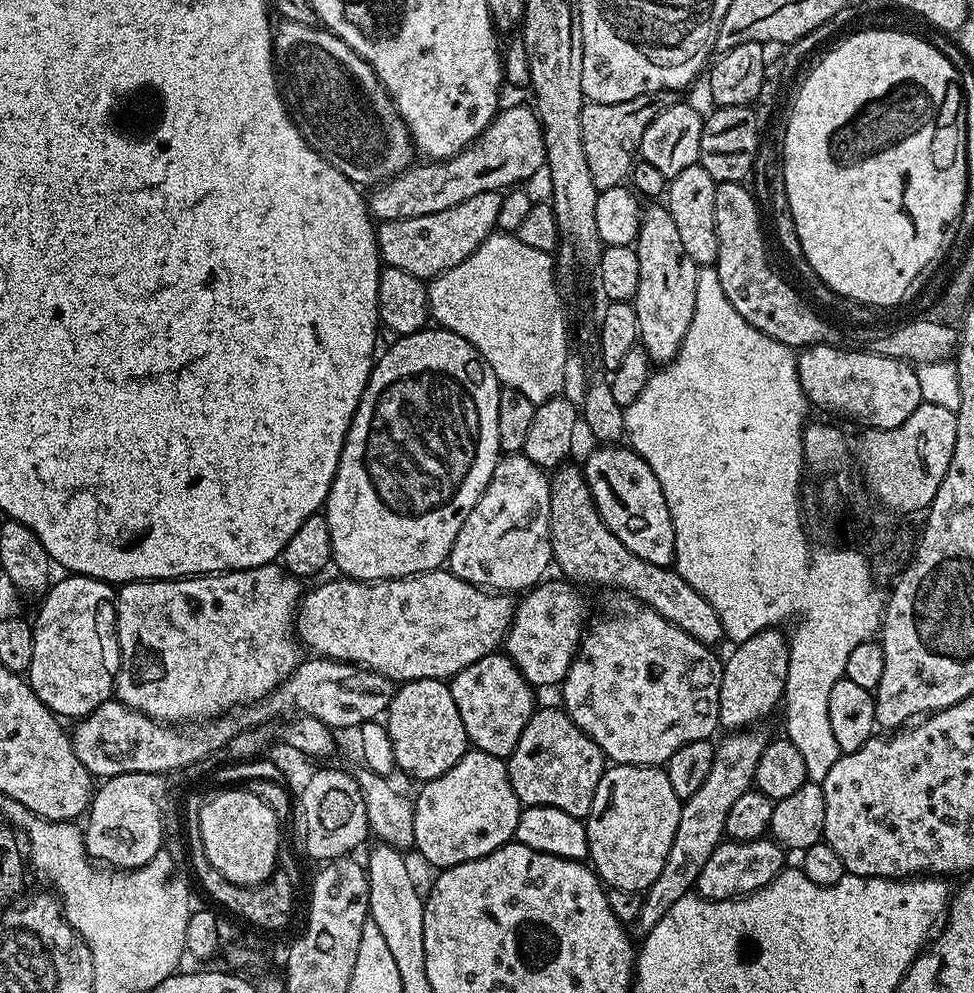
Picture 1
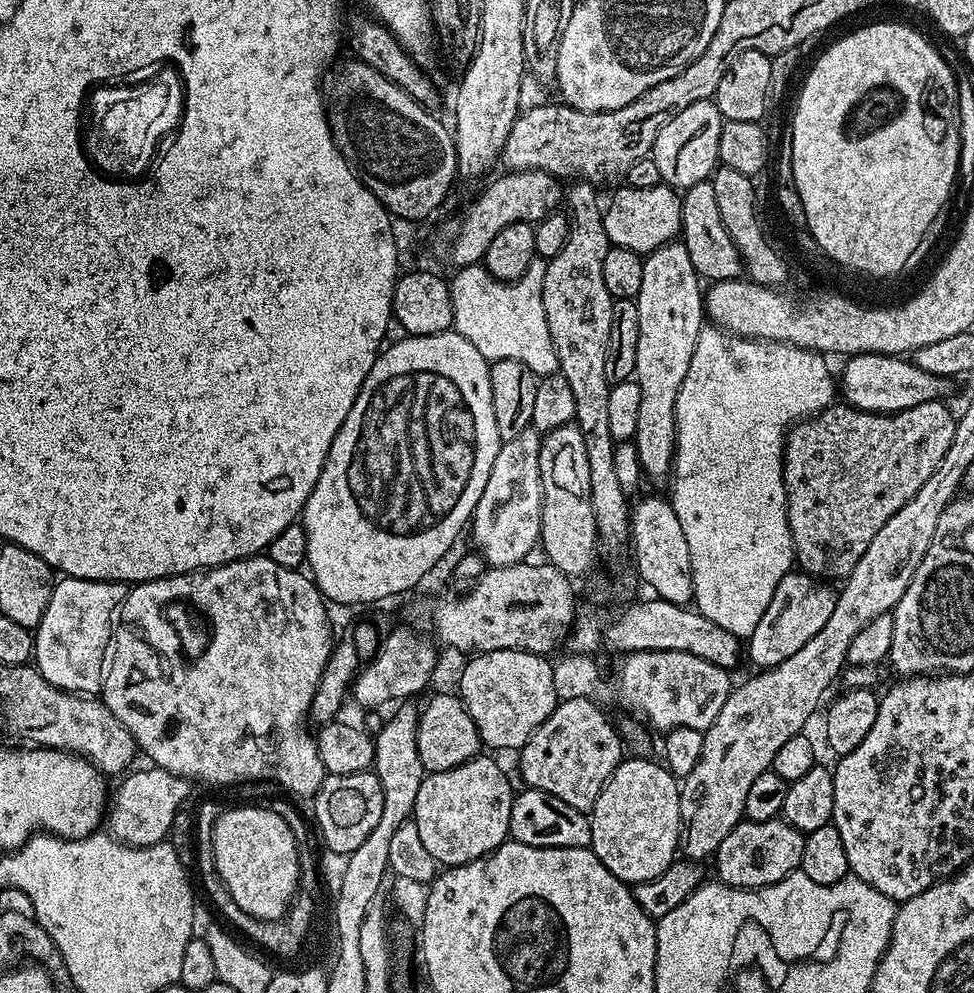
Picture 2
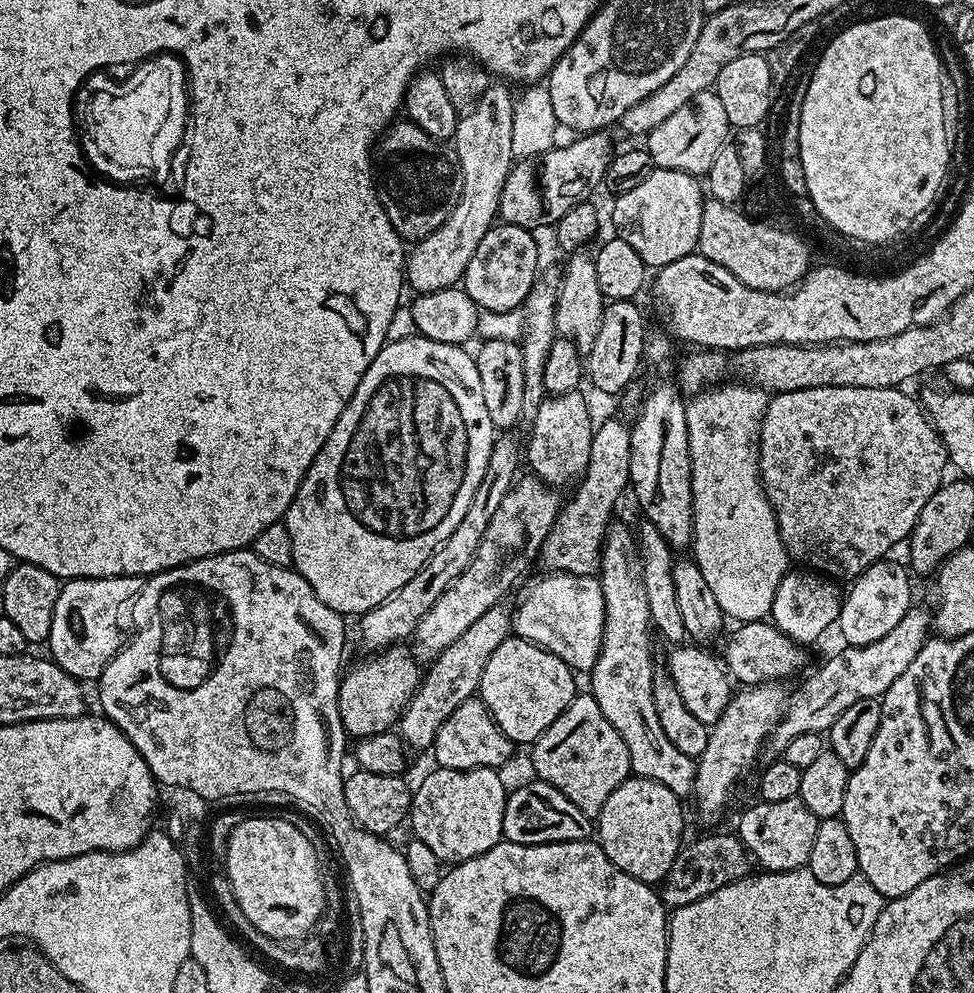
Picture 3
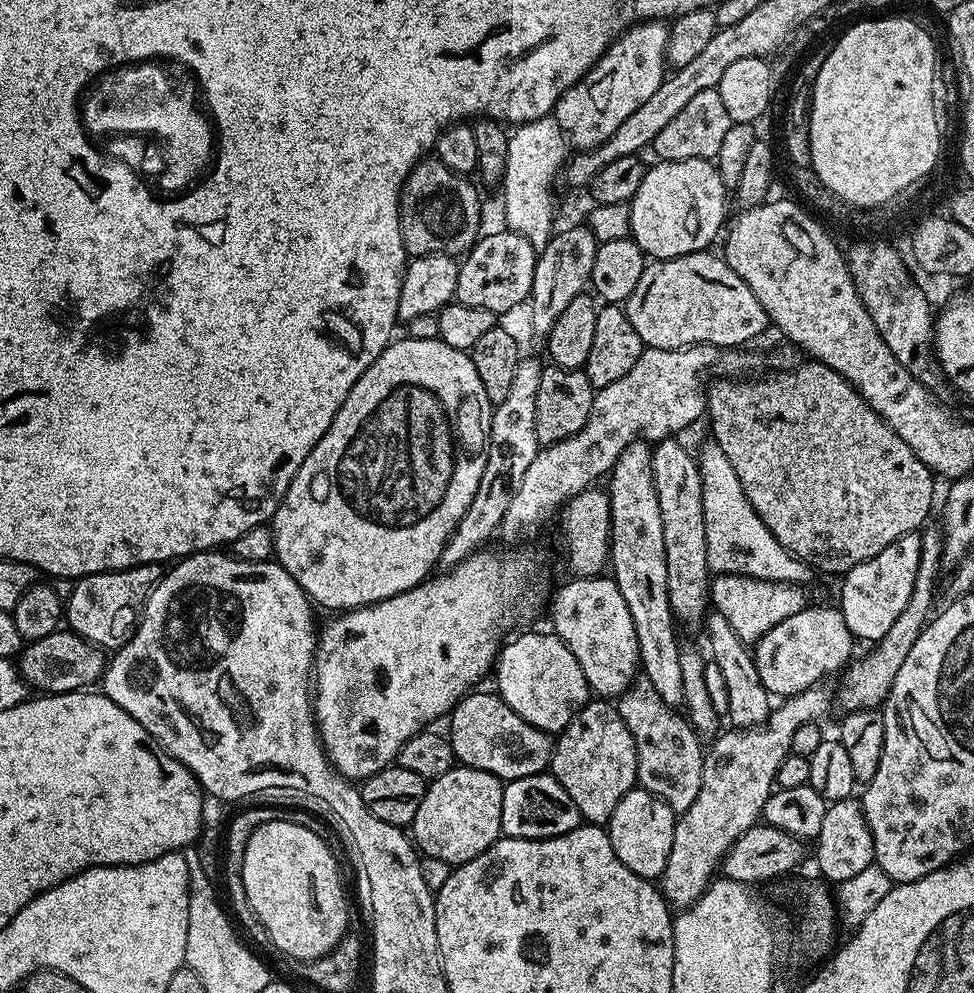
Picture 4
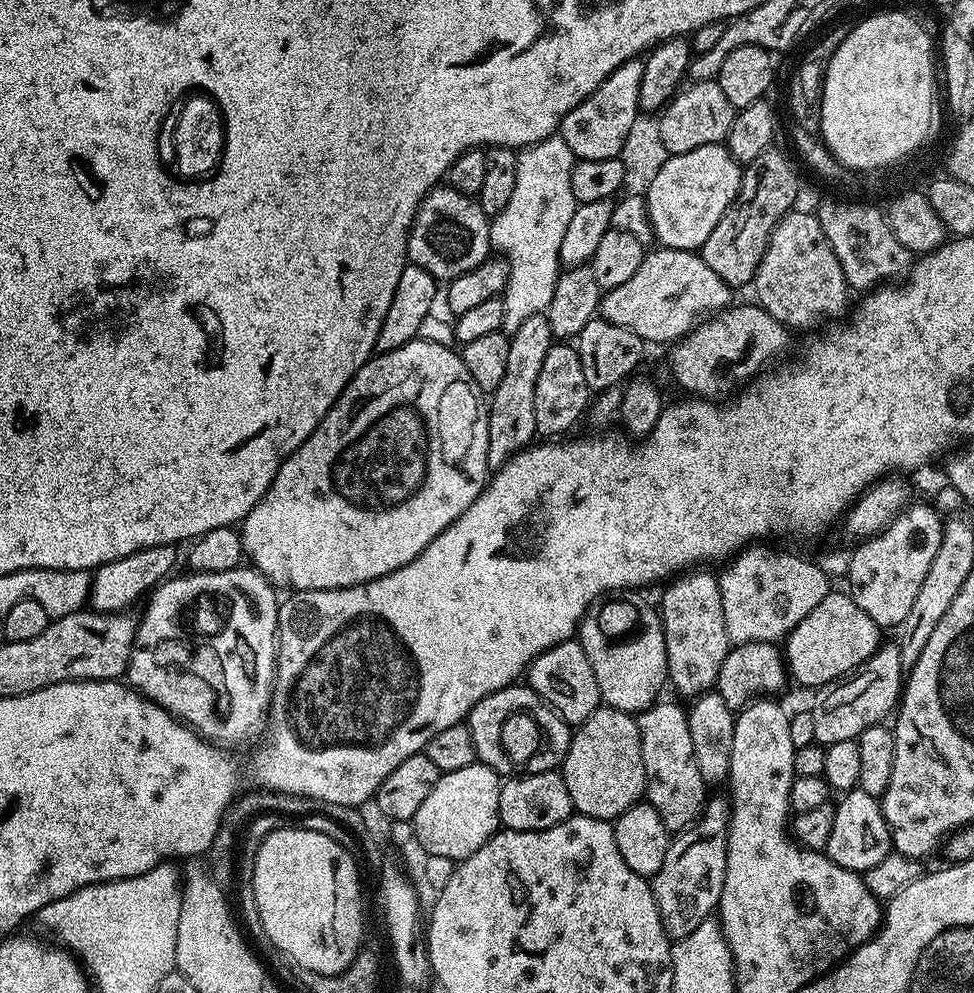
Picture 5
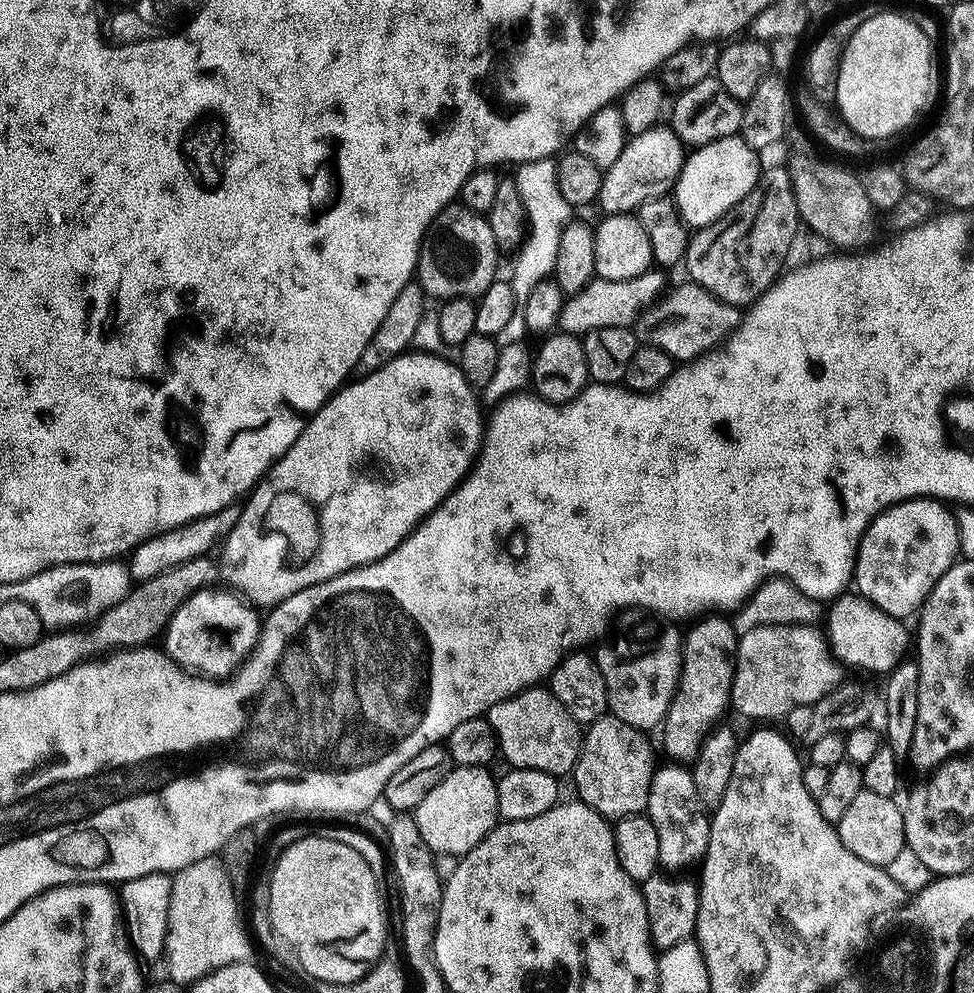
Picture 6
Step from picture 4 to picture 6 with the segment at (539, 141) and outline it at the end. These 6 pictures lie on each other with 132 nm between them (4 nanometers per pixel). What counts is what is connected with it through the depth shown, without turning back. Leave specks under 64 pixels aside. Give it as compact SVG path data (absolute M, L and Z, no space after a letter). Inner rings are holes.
M553 159L531 160L515 169L514 179L524 203L526 235L512 264L510 283L517 301L523 302L536 286L554 271L557 262L558 244L565 226L570 222L572 207L558 189L557 168Z

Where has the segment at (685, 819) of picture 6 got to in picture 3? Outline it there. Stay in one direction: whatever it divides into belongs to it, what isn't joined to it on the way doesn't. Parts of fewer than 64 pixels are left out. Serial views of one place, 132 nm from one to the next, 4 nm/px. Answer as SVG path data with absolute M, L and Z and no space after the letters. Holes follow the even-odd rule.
M619 522L608 525L598 573L606 618L600 653L590 673L590 695L598 702L602 714L606 714L610 726L622 734L622 742L626 742L626 750L630 750L633 773L647 780L662 782L666 790L684 798L692 792L696 781L696 760L682 754L682 750L670 743L670 738L666 738L662 725L658 723L658 710L654 710L651 644L654 627L646 590L638 575L633 544L634 534L629 526L627 528Z

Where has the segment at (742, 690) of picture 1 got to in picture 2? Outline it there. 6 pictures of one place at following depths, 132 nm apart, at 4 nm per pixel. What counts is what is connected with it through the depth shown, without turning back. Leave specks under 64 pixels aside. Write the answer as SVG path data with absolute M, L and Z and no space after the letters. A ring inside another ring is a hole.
M800 570L790 571L783 576L775 587L774 597L766 612L746 642L746 656L756 665L754 667L763 670L780 664L826 626L827 619L834 612L838 595L834 588L832 590L826 584L829 583Z

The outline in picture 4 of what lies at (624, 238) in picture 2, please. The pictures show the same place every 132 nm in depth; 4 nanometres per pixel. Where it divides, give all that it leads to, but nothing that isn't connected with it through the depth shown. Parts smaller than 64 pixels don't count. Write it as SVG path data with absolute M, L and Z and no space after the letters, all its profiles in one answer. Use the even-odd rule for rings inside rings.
M660 160L645 171L642 186L638 186L628 204L630 238L652 260L669 260L711 249L726 224L724 195L720 171L712 160Z

